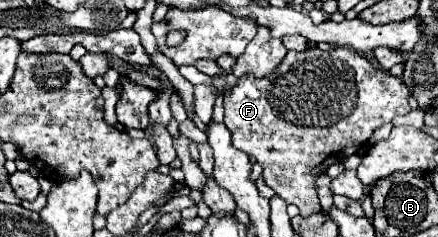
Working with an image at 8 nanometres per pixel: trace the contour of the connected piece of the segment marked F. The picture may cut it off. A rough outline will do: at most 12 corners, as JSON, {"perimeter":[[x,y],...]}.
{"perimeter":[[349,48],[287,52],[225,94],[235,148],[301,216],[315,180],[407,114]]}

